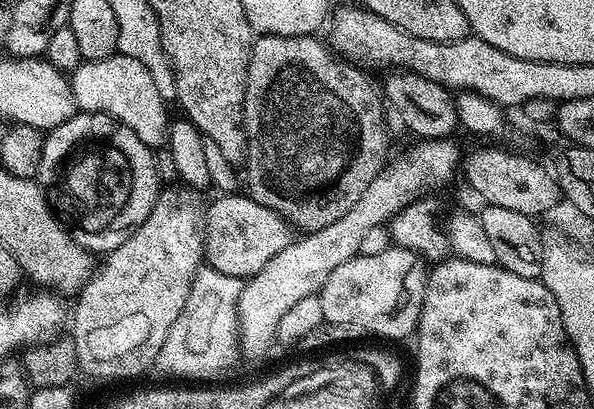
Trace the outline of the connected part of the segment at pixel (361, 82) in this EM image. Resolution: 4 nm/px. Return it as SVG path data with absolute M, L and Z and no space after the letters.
M259 35L254 42L254 49L250 51L250 61L248 62L248 82L244 90L244 114L242 124L246 128L246 184L248 195L260 206L268 206L277 216L282 217L291 229L301 230L303 233L315 232L324 226L332 226L336 218L344 218L348 210L352 210L352 202L368 190L368 182L376 178L388 163L386 151L390 148L390 136L386 133L386 116L382 113L384 100L374 89L374 84L369 80L367 73L361 67L355 66L339 58L325 43L322 44L313 35L308 36L264 36Z

